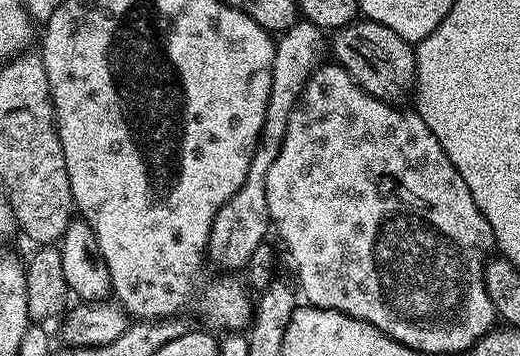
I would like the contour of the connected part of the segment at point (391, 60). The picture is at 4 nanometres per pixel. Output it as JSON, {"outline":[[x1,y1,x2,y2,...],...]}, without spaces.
{"outline":[[358,19,335,30,330,39,330,51,339,66,370,95,387,101,397,100,413,86,415,77,415,48,398,33,379,22]]}

